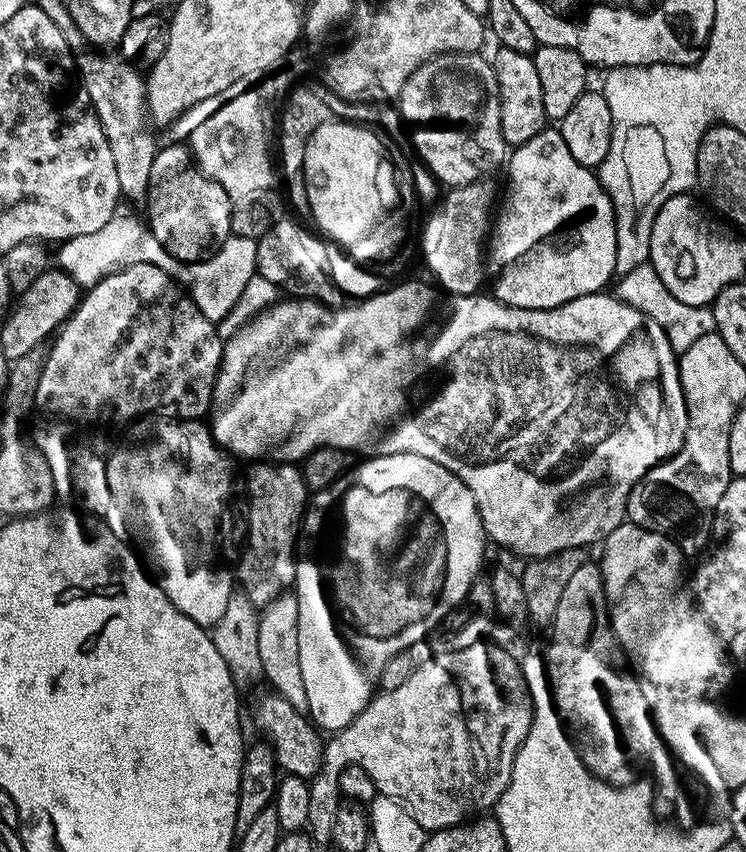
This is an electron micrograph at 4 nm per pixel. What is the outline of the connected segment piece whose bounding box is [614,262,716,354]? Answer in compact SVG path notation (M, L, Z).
M651 262L623 273L615 284L614 295L622 302L634 306L634 310L638 310L648 319L658 322L658 326L662 326L670 346L678 354L690 350L690 346L694 346L694 342L698 342L698 338L716 331L711 307L686 306L686 302L674 298L674 294L670 294L670 290L666 290L666 286L662 286L662 278L658 278Z

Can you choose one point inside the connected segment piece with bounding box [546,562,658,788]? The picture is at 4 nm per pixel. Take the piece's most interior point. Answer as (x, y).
(604, 708)

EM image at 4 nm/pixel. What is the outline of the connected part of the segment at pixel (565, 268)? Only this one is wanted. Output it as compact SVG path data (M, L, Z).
M545 127L530 142L517 144L511 149L506 160L508 168L508 197L504 200L504 209L499 209L494 220L494 227L490 232L490 247L486 256L490 261L490 268L496 271L496 289L494 295L497 300L507 304L509 308L557 308L574 298L589 296L595 292L604 292L610 281L617 275L616 271L616 210L612 207L612 199L608 197L608 191L600 184L600 177L595 171L578 162L574 162L574 154L570 154L562 134L555 127Z

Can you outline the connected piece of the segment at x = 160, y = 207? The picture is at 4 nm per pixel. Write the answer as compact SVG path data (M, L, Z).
M180 142L169 143L169 148L161 147L154 158L154 166L150 166L150 186L148 187L148 198L146 209L148 208L148 218L146 224L151 229L154 238L165 248L174 258L184 261L184 263L194 263L208 258L216 252L228 236L232 235L230 226L230 214L232 213L233 197L218 186L218 182L211 180L204 175L199 167L194 163L194 157L187 147Z

